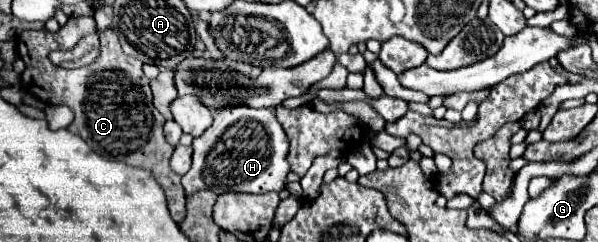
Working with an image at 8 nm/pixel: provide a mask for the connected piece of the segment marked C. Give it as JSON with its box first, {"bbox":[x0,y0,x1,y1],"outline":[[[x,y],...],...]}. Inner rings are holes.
{"bbox":[17,16,187,224],"outline":[[[91,16],[69,18],[57,34],[23,30],[17,38],[17,50],[25,62],[25,72],[21,74],[21,84],[25,86],[25,90],[43,102],[69,106],[75,114],[75,120],[69,124],[69,130],[81,136],[103,158],[123,160],[131,166],[149,170],[159,182],[159,186],[165,190],[171,218],[179,224],[185,218],[187,198],[181,186],[181,176],[177,176],[169,168],[173,146],[169,146],[163,138],[165,118],[153,106],[149,78],[143,74],[143,62],[123,54],[115,30],[99,30],[95,18]],[[87,34],[97,34],[101,40],[101,56],[93,64],[67,70],[55,66],[47,58],[51,50],[73,48],[73,42]]]}

